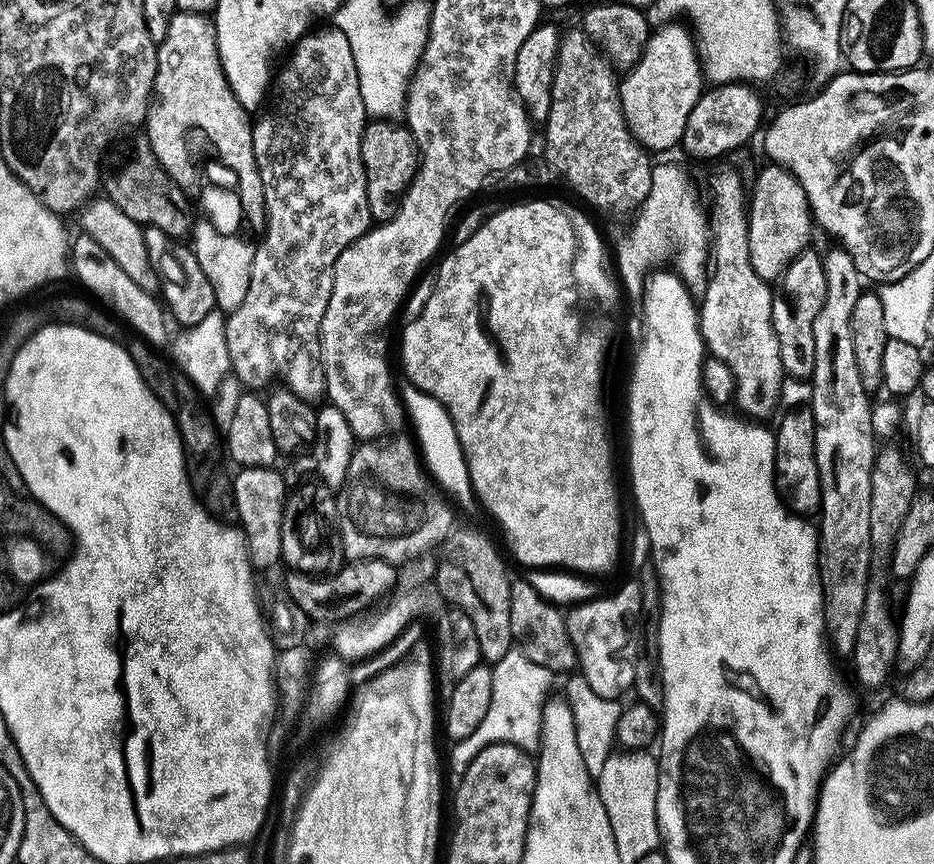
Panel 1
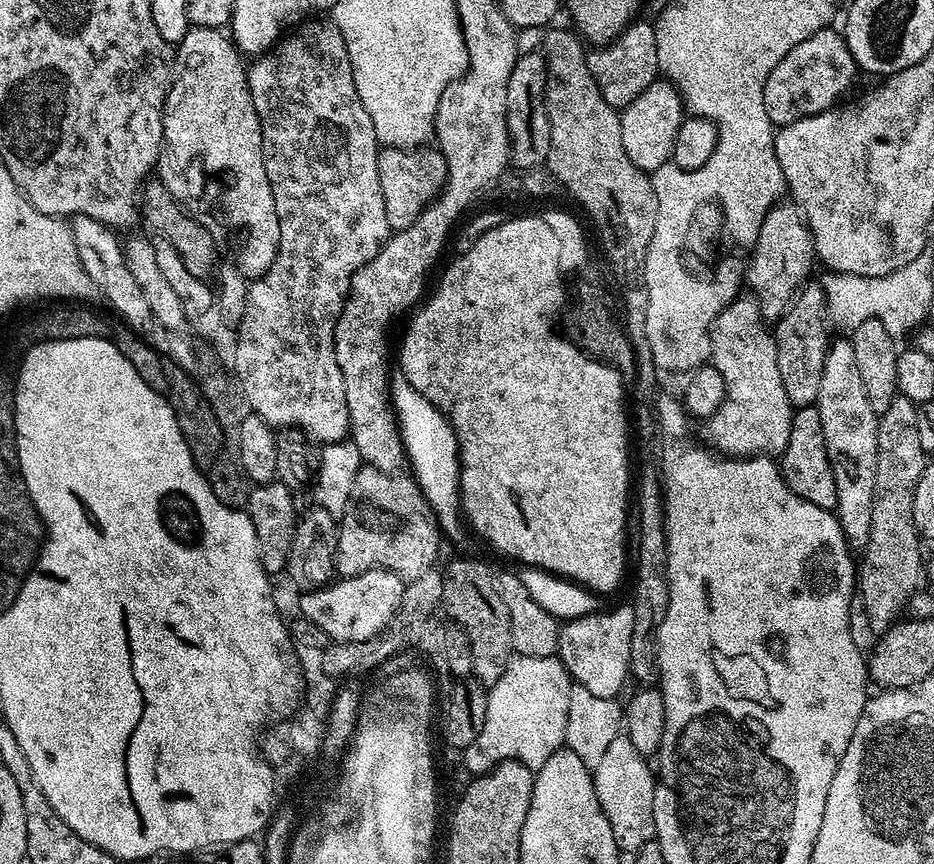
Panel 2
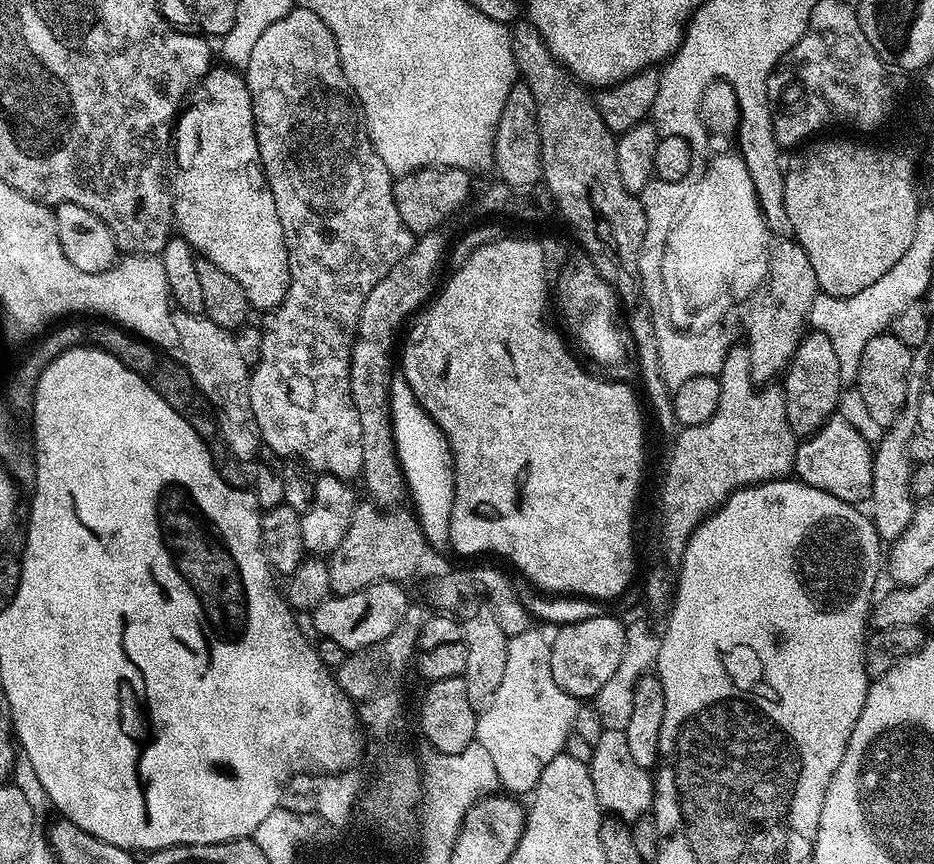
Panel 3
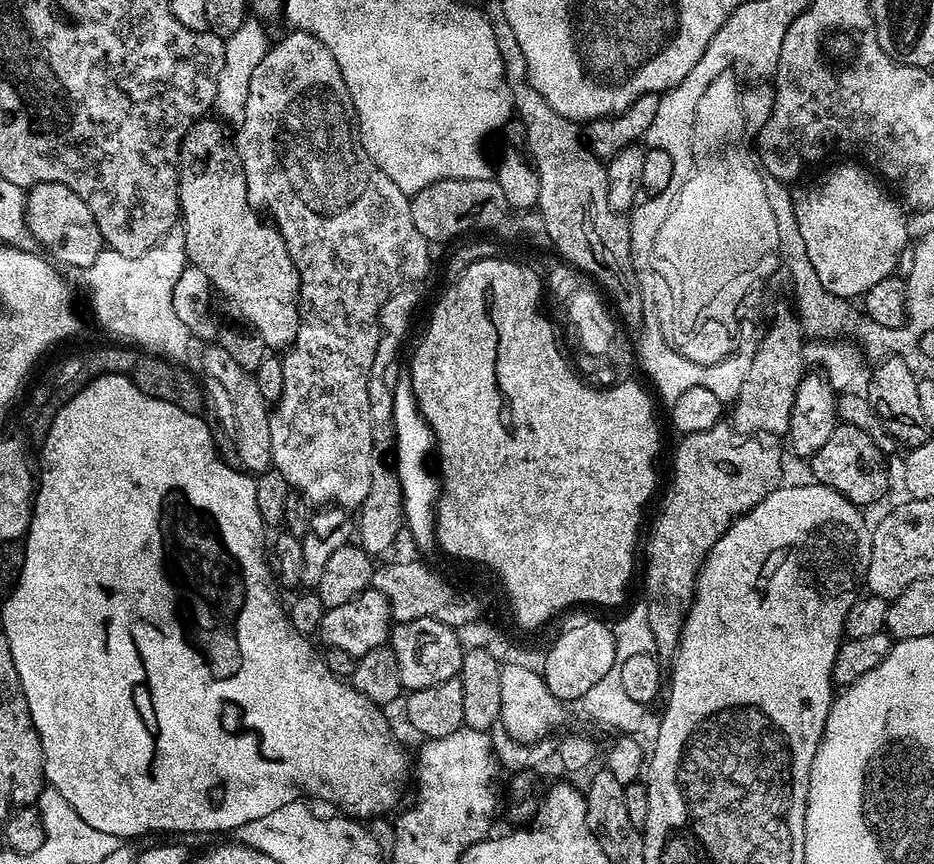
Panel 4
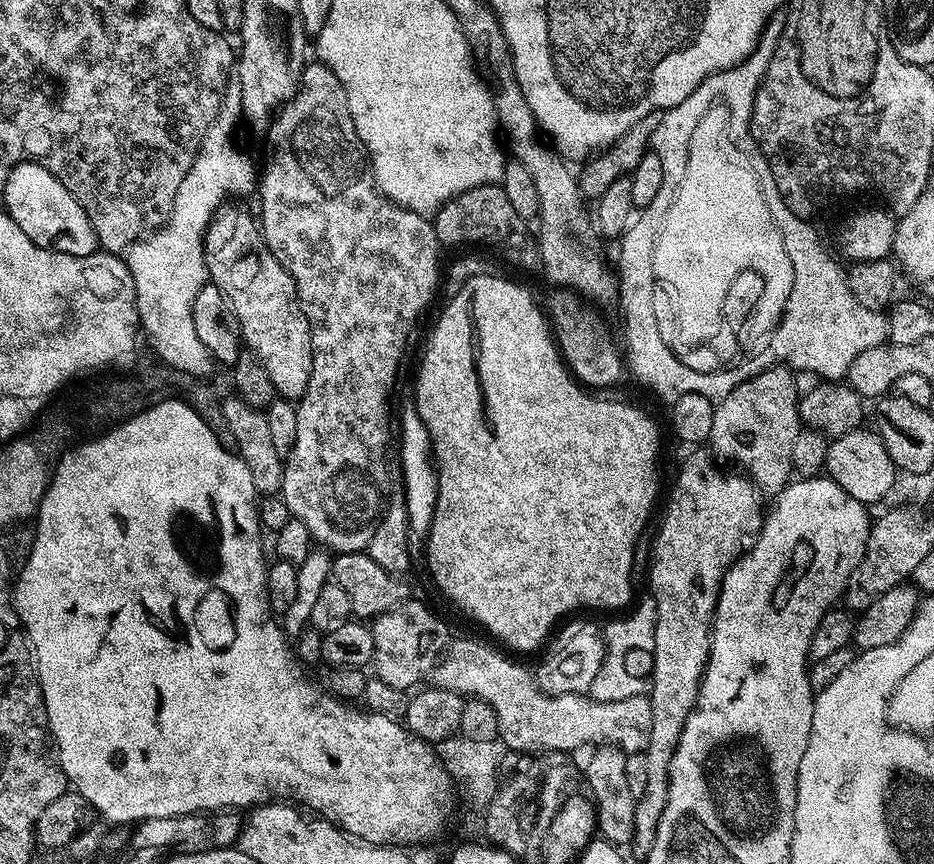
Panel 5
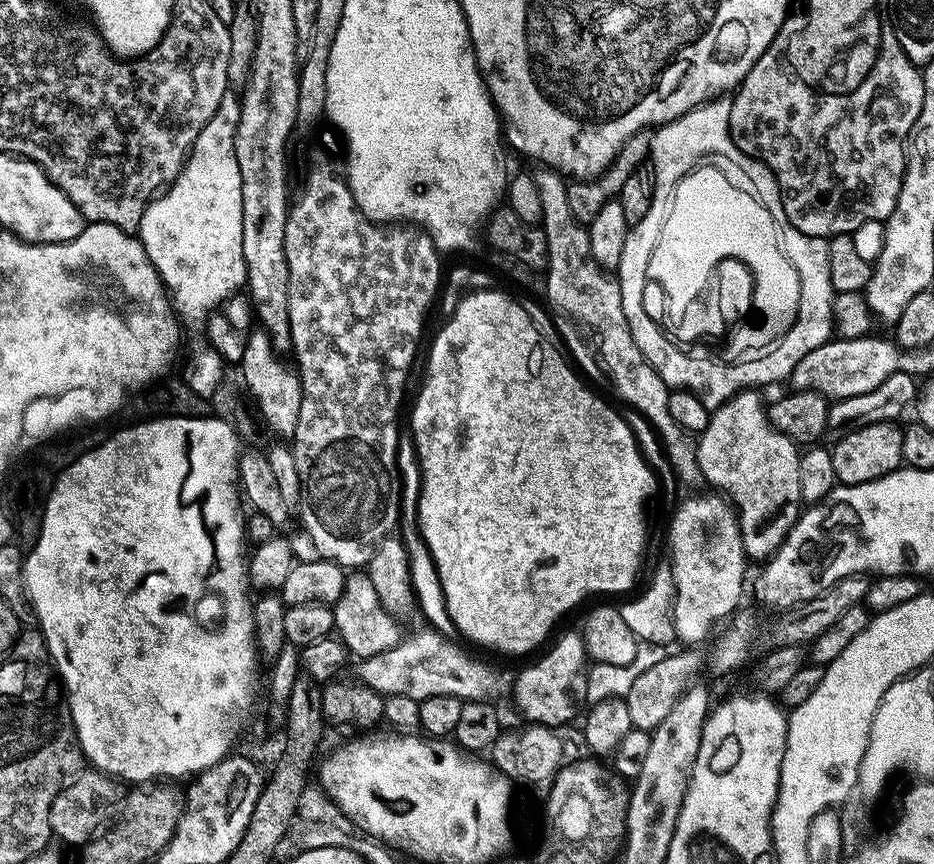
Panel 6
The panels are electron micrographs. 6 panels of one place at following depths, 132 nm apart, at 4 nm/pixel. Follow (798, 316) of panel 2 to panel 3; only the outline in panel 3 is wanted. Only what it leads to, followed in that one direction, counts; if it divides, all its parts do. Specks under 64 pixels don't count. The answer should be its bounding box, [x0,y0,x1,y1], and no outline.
[782,330,842,437]

